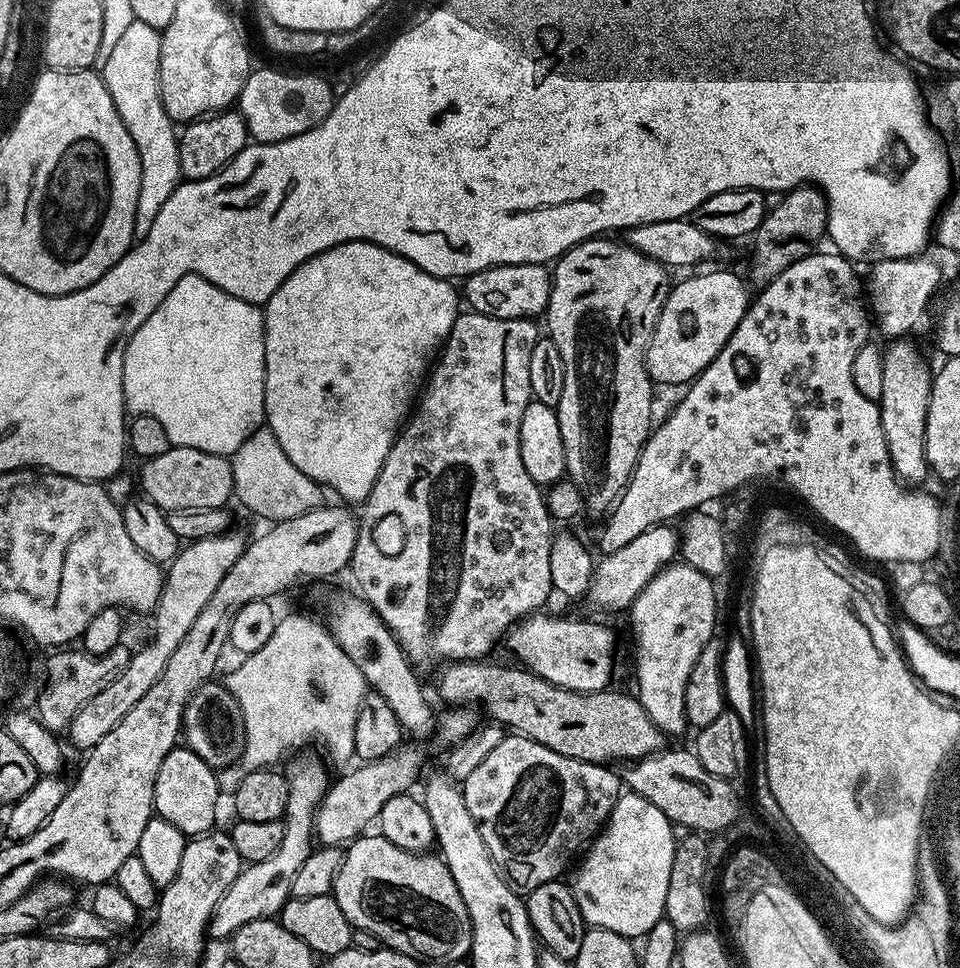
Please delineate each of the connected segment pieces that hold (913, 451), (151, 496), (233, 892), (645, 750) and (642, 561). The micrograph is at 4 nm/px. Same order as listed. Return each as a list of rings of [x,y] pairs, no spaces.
[[[896,338],[884,348],[882,366],[882,398],[880,417],[882,434],[886,434],[886,450],[890,454],[892,471],[905,485],[920,486],[930,476],[928,460],[924,456],[926,410],[932,393],[933,369],[928,369],[924,356],[908,338]]]
[[[170,446],[166,454],[143,461],[140,488],[147,499],[164,509],[165,513],[187,508],[222,508],[233,499],[232,462],[227,456],[206,454],[193,448]]]
[[[301,751],[287,761],[288,801],[283,818],[284,837],[282,846],[278,846],[278,854],[270,854],[270,858],[264,859],[263,862],[241,867],[230,890],[226,890],[226,894],[222,894],[222,898],[214,906],[214,914],[210,918],[207,931],[211,939],[213,936],[216,940],[227,941],[239,928],[246,926],[246,922],[275,917],[292,896],[294,874],[302,870],[302,862],[306,862],[306,858],[314,850],[316,812],[320,809],[320,803],[328,792],[330,783],[329,765],[323,759],[320,761],[310,751]]]
[[[458,660],[449,662],[439,669],[440,696],[448,706],[477,706],[481,704],[495,723],[521,736],[529,736],[534,742],[562,754],[566,758],[585,760],[591,764],[611,765],[611,760],[631,762],[644,756],[654,756],[665,747],[663,732],[650,722],[646,710],[642,710],[635,695],[624,692],[575,692],[562,686],[554,686],[541,676],[536,676],[523,666],[503,668],[500,664],[488,664],[479,660]]]
[[[667,523],[657,524],[654,528],[646,529],[634,542],[626,542],[622,550],[605,552],[595,561],[592,569],[592,581],[588,587],[586,597],[596,608],[604,612],[620,612],[631,608],[634,598],[658,574],[660,569],[677,559],[678,549],[681,544],[677,529]]]

